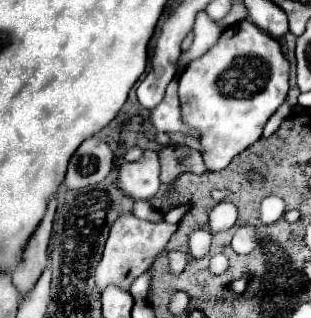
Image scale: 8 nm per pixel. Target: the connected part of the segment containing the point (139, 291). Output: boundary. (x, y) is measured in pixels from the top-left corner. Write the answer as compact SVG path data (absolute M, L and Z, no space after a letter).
M145 272L145 274L141 274L133 284L131 284L131 296L133 296L133 300L143 300L145 296L147 296L147 290L149 290L149 272Z

